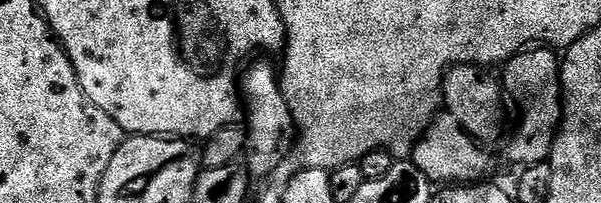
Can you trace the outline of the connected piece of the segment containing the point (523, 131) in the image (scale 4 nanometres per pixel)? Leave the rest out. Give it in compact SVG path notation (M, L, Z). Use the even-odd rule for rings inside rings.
M526 47L504 62L505 77L503 89L510 98L517 100L521 108L521 122L513 133L505 153L509 161L516 167L530 165L544 165L549 160L549 153L553 149L553 140L557 137L557 130L561 124L561 61L558 54L549 47Z

